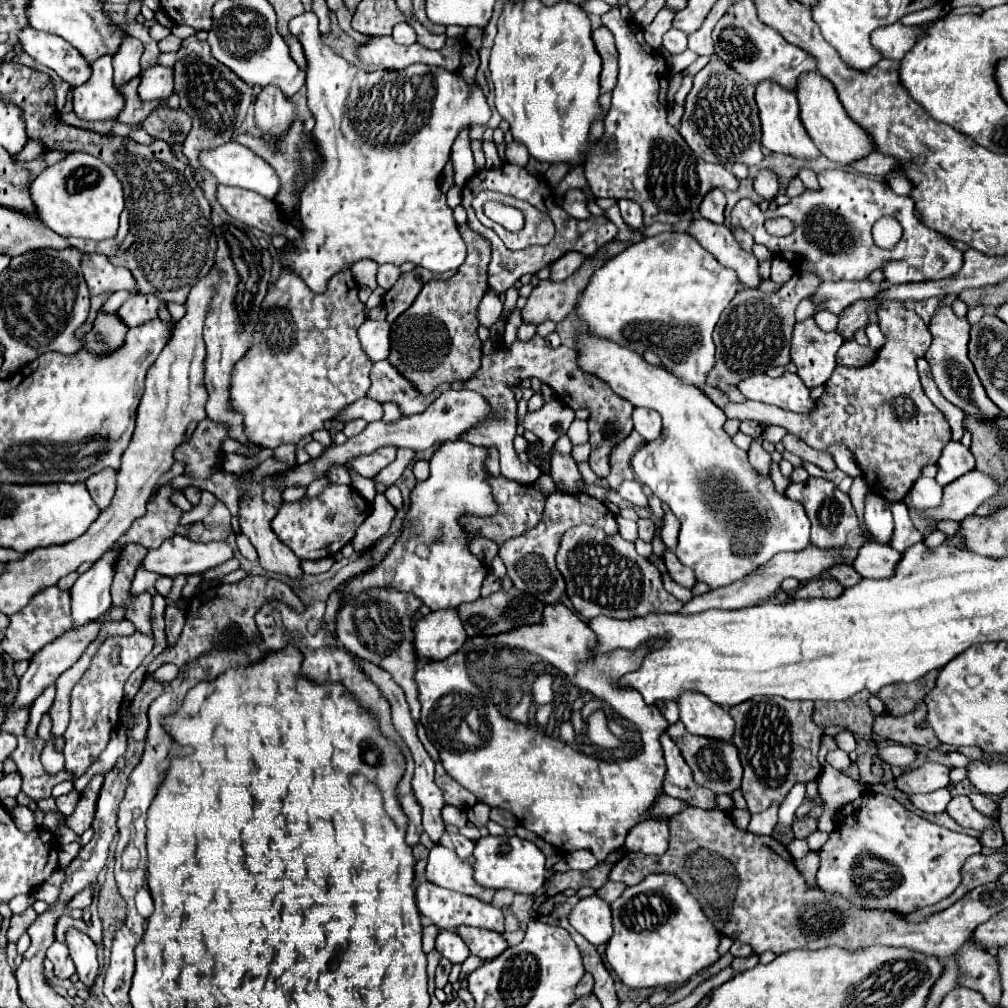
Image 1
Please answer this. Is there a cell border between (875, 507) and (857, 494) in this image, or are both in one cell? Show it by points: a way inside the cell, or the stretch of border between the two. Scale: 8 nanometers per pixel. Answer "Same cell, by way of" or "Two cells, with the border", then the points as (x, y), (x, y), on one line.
Two cells, with the border (870, 491), (866, 494), (866, 508), (864, 508), (864, 520), (867, 524), (867, 529), (871, 530), (871, 535), (875, 538), (875, 541)

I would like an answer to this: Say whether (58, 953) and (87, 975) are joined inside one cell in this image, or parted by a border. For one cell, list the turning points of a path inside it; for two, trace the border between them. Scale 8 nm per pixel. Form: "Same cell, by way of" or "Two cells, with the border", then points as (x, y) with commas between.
Two cells, with the border (65, 943), (68, 945), (70, 956), (74, 961), (76, 973)

